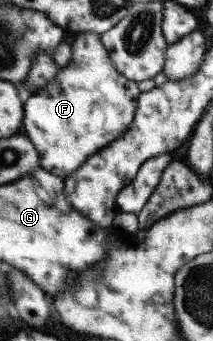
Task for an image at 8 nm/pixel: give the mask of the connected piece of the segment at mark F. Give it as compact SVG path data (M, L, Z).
M77 33L70 44L71 59L59 68L55 77L23 103L22 131L37 149L40 168L64 179L75 171L90 155L121 137L129 129L140 94L137 84L123 77L111 63L103 47L100 34Z

